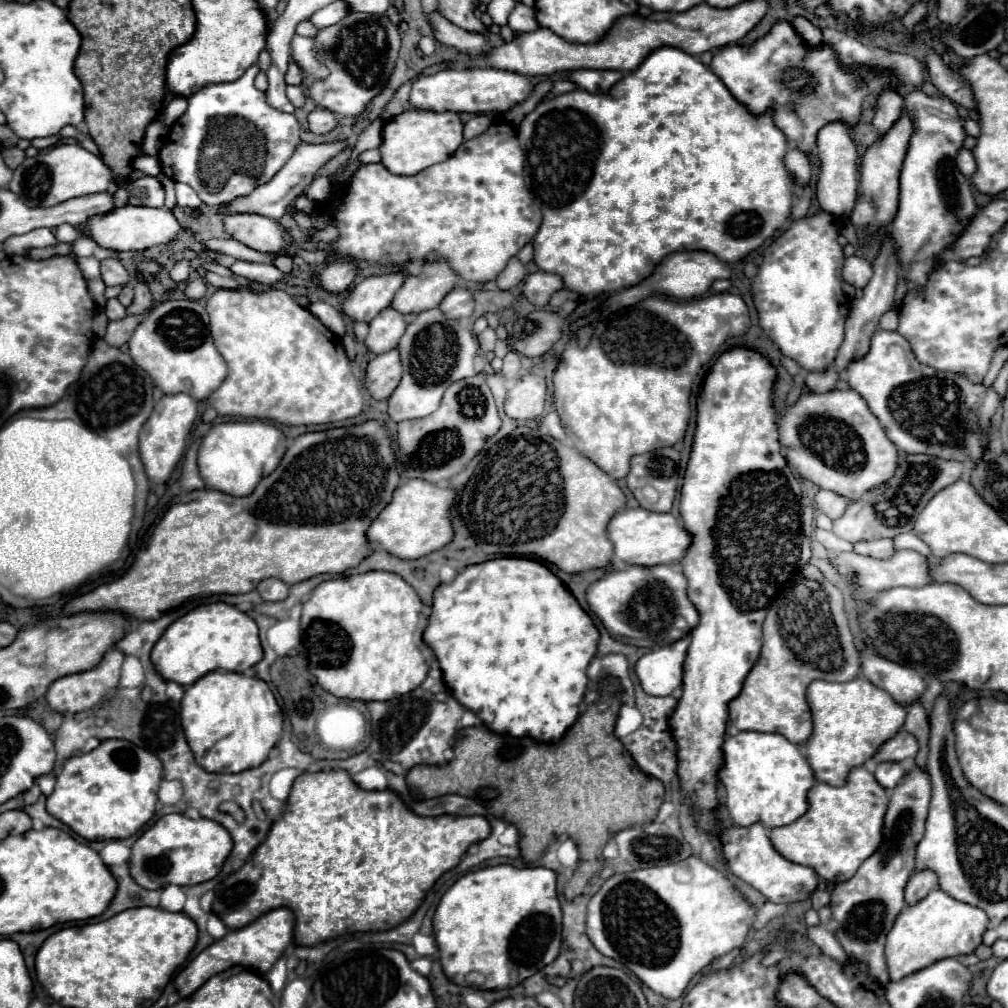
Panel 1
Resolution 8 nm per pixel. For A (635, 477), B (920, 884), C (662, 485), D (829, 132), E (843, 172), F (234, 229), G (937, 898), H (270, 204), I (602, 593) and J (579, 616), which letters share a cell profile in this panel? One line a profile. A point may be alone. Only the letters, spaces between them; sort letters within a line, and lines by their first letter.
A C
B
D E
F
G
H
I
J

